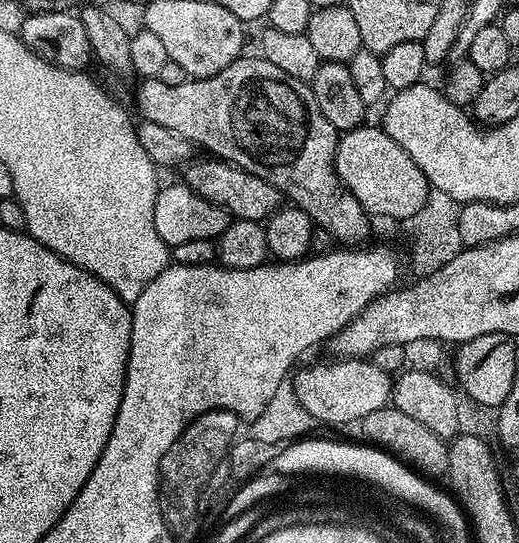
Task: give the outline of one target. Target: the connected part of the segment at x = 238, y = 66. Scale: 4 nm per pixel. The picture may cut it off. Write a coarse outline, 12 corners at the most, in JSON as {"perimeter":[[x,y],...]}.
{"perimeter":[[266,58],[137,90],[142,119],[267,180],[338,243],[370,215],[313,87]]}

